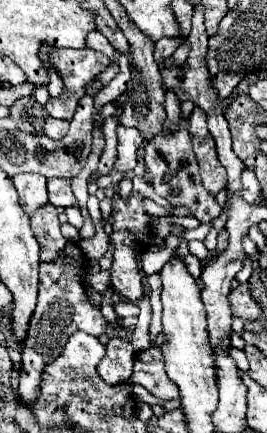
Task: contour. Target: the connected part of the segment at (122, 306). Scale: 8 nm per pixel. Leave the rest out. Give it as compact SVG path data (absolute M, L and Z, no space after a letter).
M126 300L116 302L116 304L114 304L114 310L116 310L116 314L120 314L120 316L138 316L138 312L140 312L136 304L126 302Z

